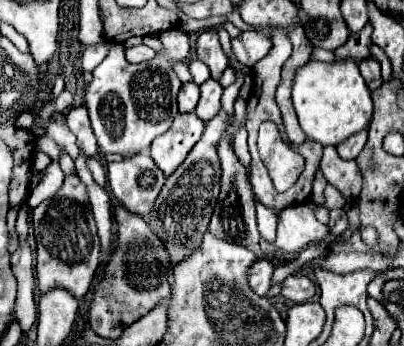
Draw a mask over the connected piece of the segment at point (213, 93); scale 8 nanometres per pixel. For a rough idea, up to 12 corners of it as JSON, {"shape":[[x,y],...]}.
{"shape":[[214,78],[200,86],[196,106],[204,122],[220,112],[222,88]]}

